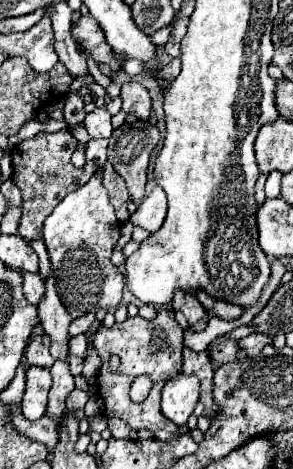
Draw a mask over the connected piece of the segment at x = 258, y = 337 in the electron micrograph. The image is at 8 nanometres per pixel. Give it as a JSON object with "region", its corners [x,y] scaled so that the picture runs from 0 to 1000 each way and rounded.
{"region":[[[867,708],[867,712],[853,712],[846,721],[819,725],[819,742],[833,742],[833,746],[846,751],[853,763],[874,763],[874,759],[887,755],[887,746],[894,746],[908,733],[928,733],[928,729],[935,729],[928,716],[908,716],[908,712],[881,712],[881,708]]]}

